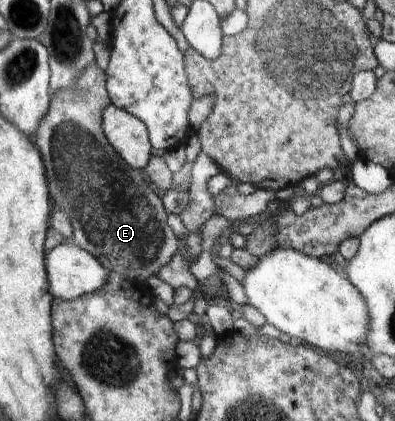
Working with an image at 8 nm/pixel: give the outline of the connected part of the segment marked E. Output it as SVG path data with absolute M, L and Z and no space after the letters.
M89 65L79 75L73 89L61 89L51 96L47 115L39 121L35 131L35 143L41 151L45 179L53 207L61 209L71 223L71 242L88 251L110 273L144 281L155 275L176 254L177 238L167 222L167 213L154 186L143 177L140 170L131 167L105 137L102 128L103 109L110 104L106 89L106 73L95 65Z

